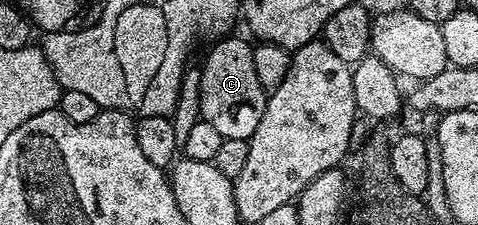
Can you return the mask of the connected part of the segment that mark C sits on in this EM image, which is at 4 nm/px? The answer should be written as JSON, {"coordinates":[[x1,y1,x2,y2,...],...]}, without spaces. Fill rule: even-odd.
{"coordinates":[[230,36,222,40,200,64,200,106,201,119,212,122,224,138,250,139,250,135,260,126,260,118,266,109,267,89,260,86,256,78,254,50,249,39,241,40]]}

